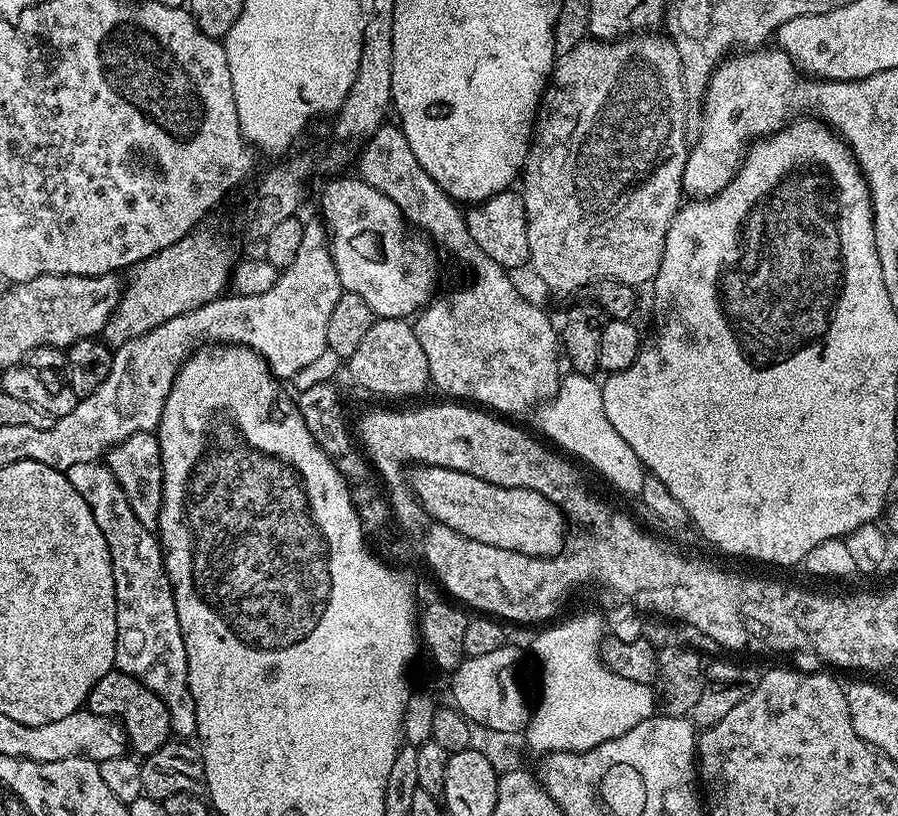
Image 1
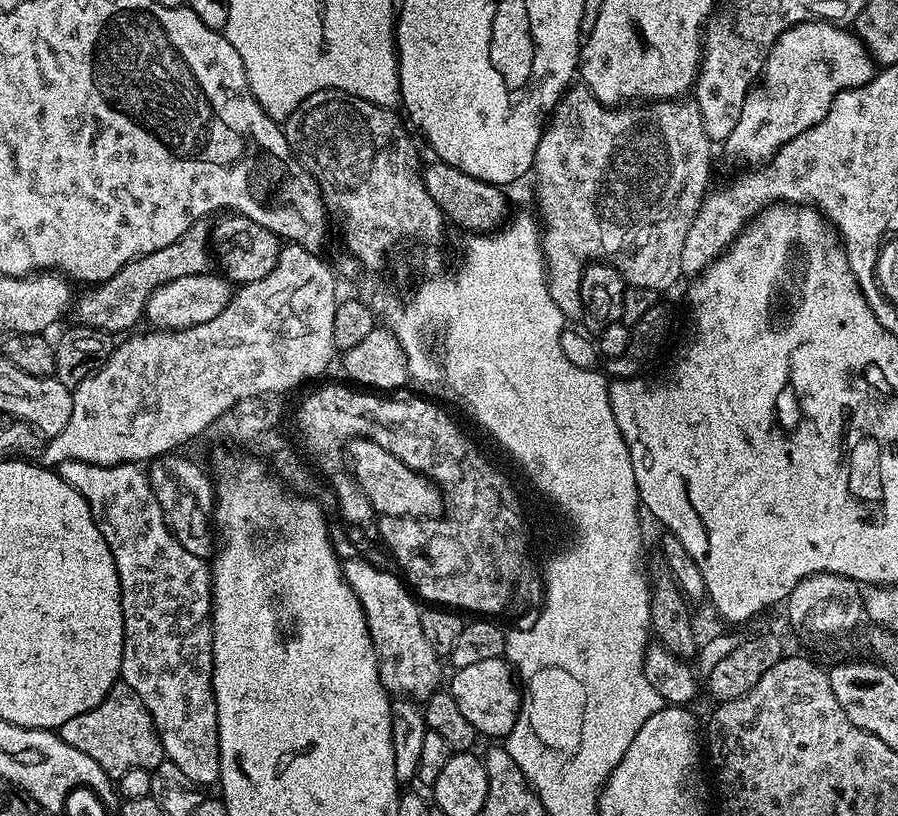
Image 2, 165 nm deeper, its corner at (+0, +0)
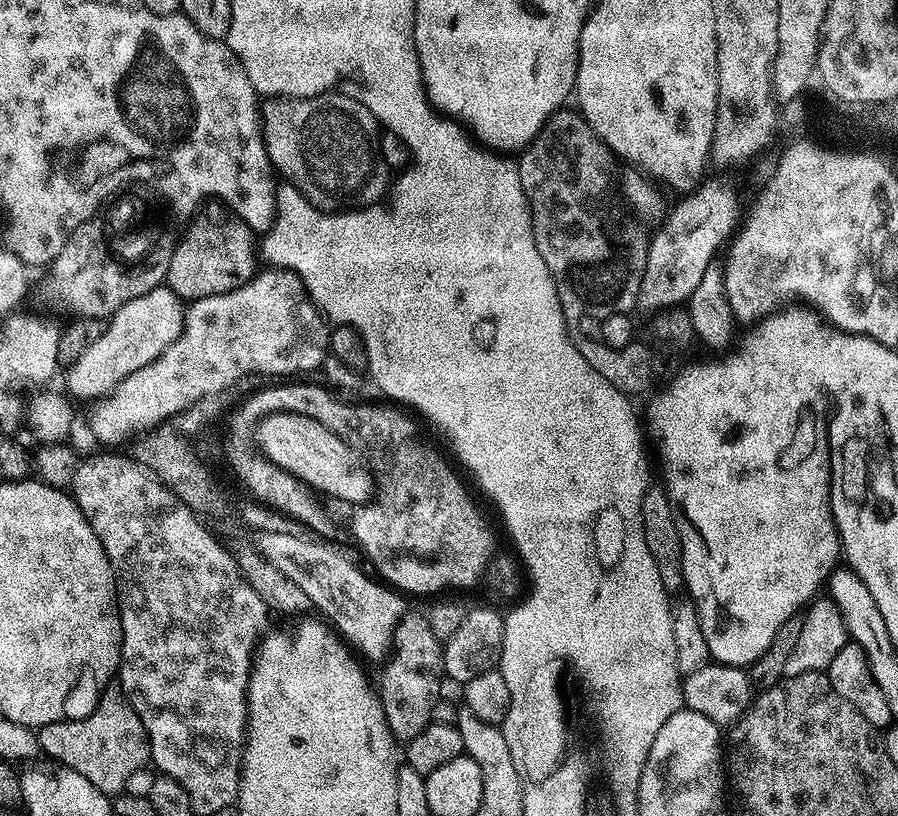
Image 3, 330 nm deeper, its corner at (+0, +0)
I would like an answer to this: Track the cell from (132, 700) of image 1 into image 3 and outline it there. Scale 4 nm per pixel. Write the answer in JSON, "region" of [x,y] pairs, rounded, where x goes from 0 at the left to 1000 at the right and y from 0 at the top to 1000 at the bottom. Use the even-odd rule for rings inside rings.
{"region":[[[129,831],[116,842],[109,865],[105,865],[96,880],[48,887],[42,895],[42,906],[48,925],[63,931],[68,942],[91,949],[100,963],[121,978],[135,974],[140,953],[145,953],[149,944],[161,940],[169,925],[163,890],[158,890],[158,880],[154,880],[149,865],[145,865],[138,843]]]}

